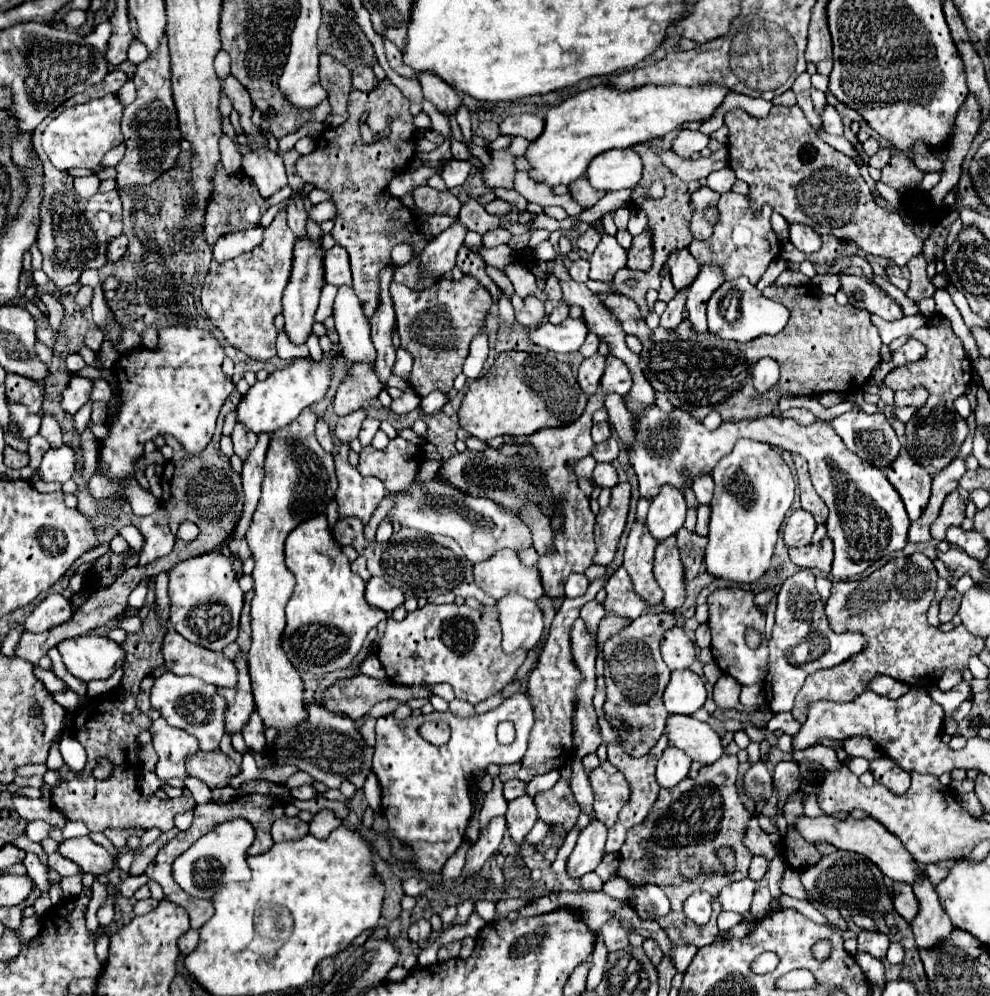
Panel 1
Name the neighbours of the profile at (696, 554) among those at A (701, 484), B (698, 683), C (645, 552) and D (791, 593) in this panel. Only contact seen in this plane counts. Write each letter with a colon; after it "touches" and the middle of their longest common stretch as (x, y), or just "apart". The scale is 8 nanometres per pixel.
A: apart
B: apart
C: apart
D: apart

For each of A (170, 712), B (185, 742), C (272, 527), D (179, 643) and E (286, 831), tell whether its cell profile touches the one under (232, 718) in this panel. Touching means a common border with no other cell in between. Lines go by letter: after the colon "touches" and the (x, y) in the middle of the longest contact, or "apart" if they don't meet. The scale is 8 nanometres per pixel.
A: touches (225, 707)
B: apart
C: touches (250, 682)
D: touches (237, 681)
E: apart

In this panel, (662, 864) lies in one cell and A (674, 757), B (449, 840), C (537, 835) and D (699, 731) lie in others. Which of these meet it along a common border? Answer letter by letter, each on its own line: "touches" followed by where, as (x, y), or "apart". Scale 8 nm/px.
A: touches (673, 785)
B: apart
C: apart
D: touches (714, 762)

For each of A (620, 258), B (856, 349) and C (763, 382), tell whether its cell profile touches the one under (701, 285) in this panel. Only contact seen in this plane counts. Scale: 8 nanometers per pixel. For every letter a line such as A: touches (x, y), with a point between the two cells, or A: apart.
A: apart
B: touches (692, 327)
C: apart

